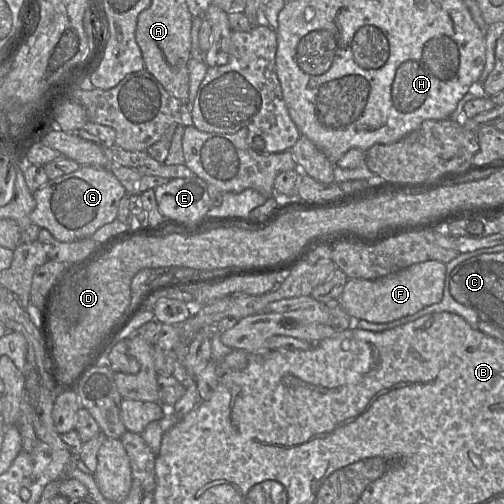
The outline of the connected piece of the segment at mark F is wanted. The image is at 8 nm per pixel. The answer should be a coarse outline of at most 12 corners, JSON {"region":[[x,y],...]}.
{"region":[[446,264],[348,279],[338,303],[387,323],[439,303]]}

